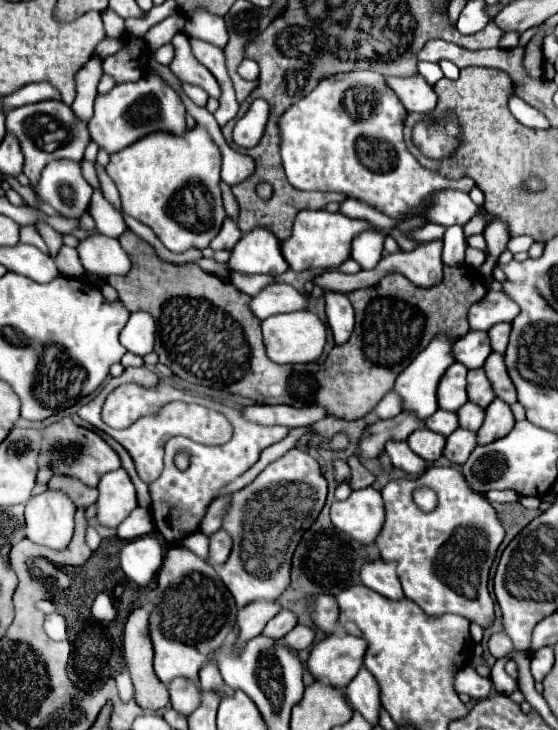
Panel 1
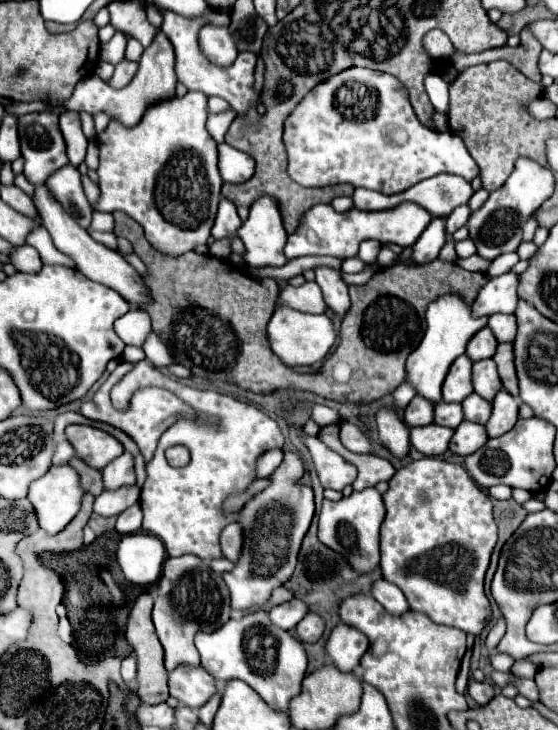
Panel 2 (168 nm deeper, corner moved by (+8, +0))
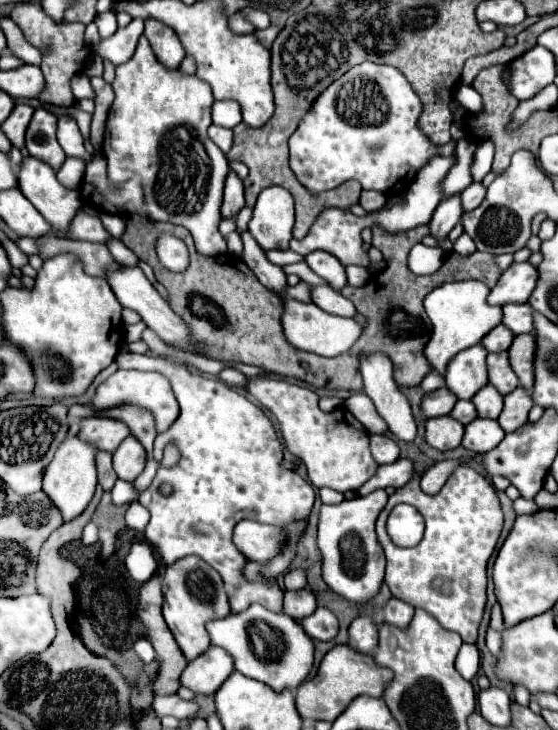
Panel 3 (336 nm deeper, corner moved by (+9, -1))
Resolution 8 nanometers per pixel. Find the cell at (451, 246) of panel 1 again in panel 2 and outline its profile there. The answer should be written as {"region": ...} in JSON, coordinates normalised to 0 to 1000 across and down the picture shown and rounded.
{"region":[[[828,279],[821,282],[806,299],[799,299],[799,318],[803,318],[803,329],[810,329],[810,318],[828,312],[835,304],[839,304],[839,296],[842,296],[842,282],[839,279]]]}

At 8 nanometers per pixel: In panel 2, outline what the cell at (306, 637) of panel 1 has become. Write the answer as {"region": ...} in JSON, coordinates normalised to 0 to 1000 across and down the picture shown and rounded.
{"region":[[[556,838],[534,852],[527,866],[541,879],[570,879],[581,868],[581,847],[573,841]]]}

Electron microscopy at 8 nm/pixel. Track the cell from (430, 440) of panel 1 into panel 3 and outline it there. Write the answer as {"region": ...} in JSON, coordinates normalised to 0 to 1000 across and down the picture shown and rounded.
{"region":[[[805,568],[765,574],[762,579],[762,604],[787,618],[823,612],[826,599],[830,599],[830,582],[819,579],[815,574],[805,574]]]}

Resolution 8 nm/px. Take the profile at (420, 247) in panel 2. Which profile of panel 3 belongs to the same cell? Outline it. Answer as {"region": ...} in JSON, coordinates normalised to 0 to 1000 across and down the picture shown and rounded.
{"region":[[[812,270],[812,273],[794,273],[772,303],[769,303],[769,316],[772,316],[772,325],[783,327],[783,333],[797,330],[805,316],[815,311],[815,305],[826,300],[830,289],[826,289],[826,273],[823,270]]]}

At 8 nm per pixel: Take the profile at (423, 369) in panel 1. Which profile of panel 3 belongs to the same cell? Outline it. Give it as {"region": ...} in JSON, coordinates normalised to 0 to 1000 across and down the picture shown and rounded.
{"region":[[[812,385],[776,396],[762,407],[762,426],[776,442],[776,453],[762,473],[758,486],[769,503],[783,508],[790,516],[797,514],[805,495],[823,481],[855,473],[884,448],[898,442],[898,421],[873,418],[873,404],[876,393],[869,393],[862,385]]]}

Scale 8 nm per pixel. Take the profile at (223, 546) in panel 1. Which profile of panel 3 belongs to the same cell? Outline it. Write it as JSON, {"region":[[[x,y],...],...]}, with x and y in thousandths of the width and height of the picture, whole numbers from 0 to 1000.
{"region":[[[432,714],[421,719],[418,744],[446,768],[475,771],[500,758],[507,741],[504,722],[471,719],[461,714]]]}

